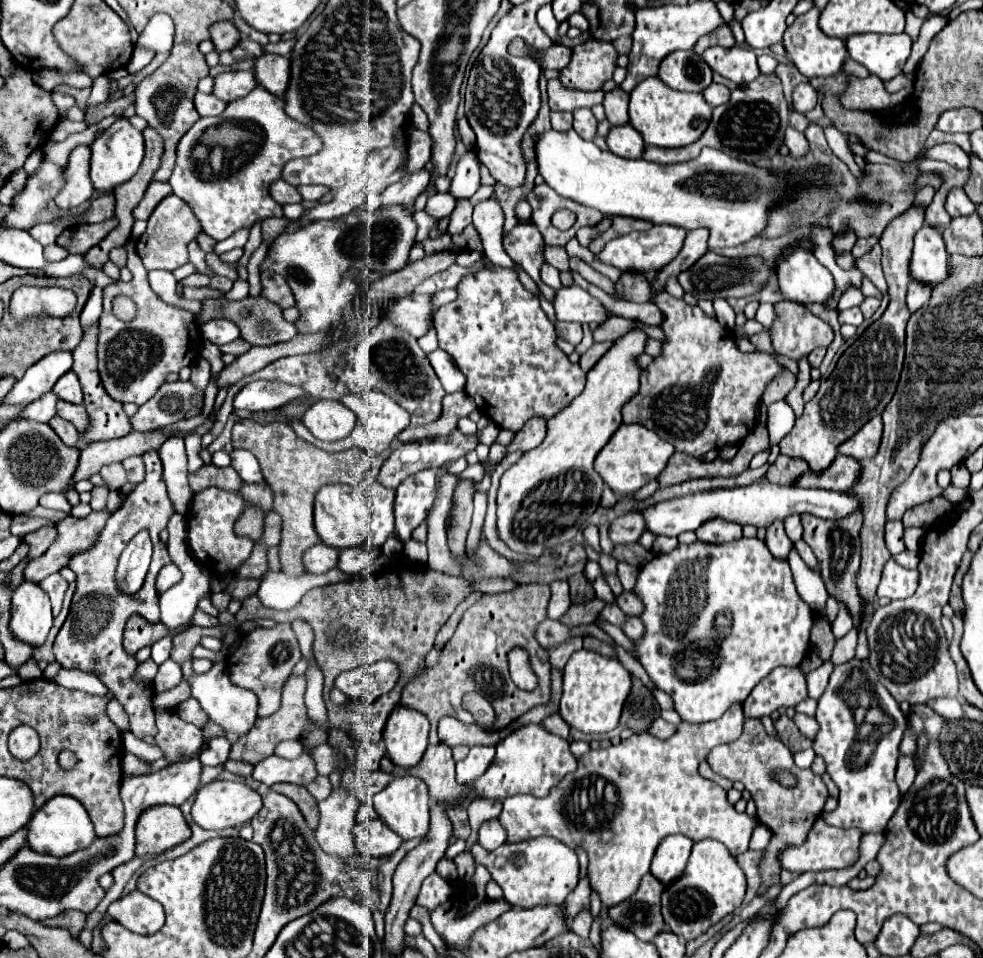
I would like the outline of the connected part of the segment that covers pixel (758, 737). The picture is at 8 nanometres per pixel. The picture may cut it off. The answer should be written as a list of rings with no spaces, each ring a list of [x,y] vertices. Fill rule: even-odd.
[[[746,719],[746,729],[736,741],[714,747],[710,751],[708,763],[718,775],[730,781],[742,781],[746,785],[746,791],[752,795],[756,803],[758,821],[774,833],[760,859],[762,885],[758,889],[758,895],[764,895],[772,885],[780,881],[780,853],[786,847],[798,847],[800,843],[806,841],[808,831],[812,829],[814,821],[824,809],[824,803],[828,799],[828,789],[822,783],[822,779],[814,775],[810,769],[798,769],[794,765],[794,753],[776,735],[768,735],[758,719]],[[780,767],[788,771],[796,771],[796,777],[800,779],[798,787],[784,789],[776,781],[772,781],[772,771]]]

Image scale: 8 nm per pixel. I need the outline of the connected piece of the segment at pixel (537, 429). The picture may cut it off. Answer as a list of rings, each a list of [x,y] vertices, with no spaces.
[[[532,417],[512,439],[512,443],[508,445],[508,451],[528,451],[534,449],[540,439],[546,437],[546,419],[544,417]]]

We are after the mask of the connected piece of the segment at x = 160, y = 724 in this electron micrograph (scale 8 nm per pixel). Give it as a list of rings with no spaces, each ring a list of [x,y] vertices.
[[[162,709],[156,715],[156,727],[156,745],[166,753],[166,759],[170,761],[196,753],[202,745],[200,729],[192,723],[182,721],[174,709]]]

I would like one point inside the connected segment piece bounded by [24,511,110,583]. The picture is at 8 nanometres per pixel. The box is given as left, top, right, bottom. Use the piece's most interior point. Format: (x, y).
(74, 535)

